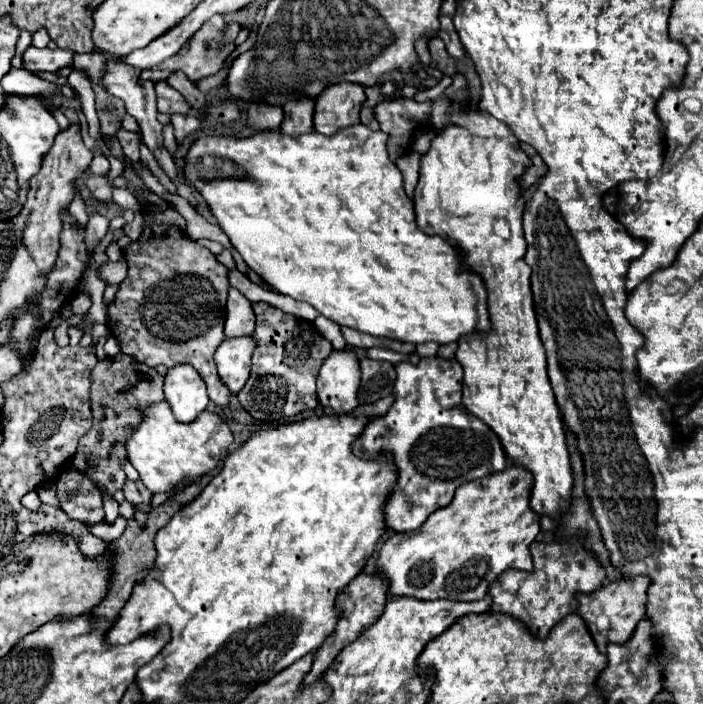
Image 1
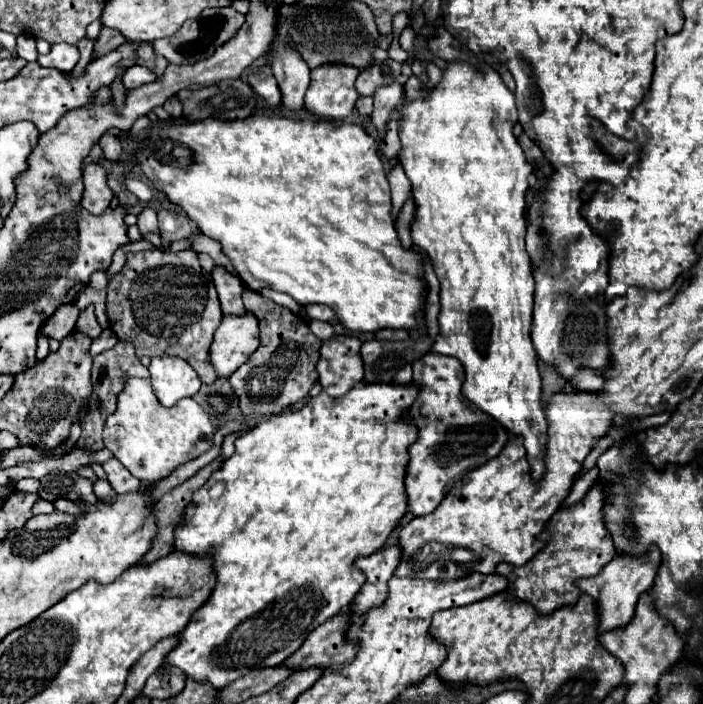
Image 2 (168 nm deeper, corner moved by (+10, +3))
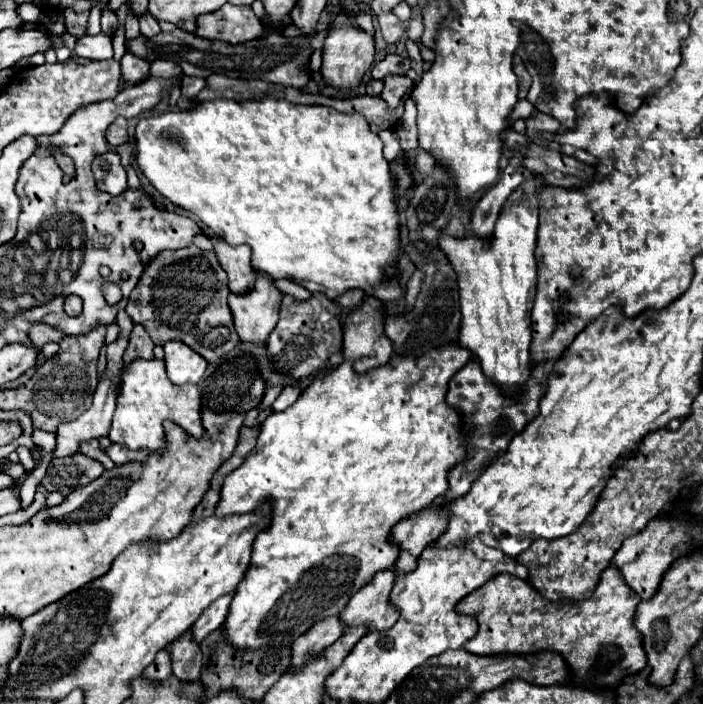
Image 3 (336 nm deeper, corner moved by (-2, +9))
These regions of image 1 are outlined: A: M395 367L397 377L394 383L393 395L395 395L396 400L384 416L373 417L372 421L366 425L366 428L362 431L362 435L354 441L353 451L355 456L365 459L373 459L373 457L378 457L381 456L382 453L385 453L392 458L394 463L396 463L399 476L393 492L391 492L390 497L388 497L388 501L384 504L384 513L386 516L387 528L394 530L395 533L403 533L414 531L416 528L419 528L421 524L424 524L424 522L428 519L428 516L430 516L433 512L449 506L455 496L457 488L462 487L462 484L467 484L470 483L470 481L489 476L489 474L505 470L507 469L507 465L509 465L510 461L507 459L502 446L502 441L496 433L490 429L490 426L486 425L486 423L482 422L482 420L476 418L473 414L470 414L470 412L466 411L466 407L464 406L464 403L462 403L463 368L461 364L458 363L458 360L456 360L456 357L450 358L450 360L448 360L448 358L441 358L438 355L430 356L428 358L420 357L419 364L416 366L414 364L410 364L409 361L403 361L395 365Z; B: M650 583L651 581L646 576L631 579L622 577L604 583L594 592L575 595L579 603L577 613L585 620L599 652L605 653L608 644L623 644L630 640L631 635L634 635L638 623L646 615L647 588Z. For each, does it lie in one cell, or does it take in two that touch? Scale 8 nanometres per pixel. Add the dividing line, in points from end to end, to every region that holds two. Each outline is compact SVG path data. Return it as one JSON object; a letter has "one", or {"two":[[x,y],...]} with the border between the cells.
{"A":"one","B":"one"}

